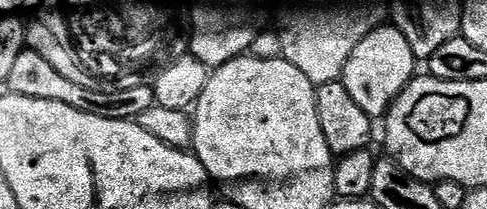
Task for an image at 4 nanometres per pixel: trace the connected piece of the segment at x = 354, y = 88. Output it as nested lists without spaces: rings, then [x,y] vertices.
[[[374,27],[363,38],[363,42],[355,46],[351,58],[347,58],[347,66],[341,72],[340,81],[347,86],[347,94],[351,94],[352,100],[363,110],[363,114],[370,118],[381,118],[400,92],[414,80],[417,67],[417,55],[398,28]]]

